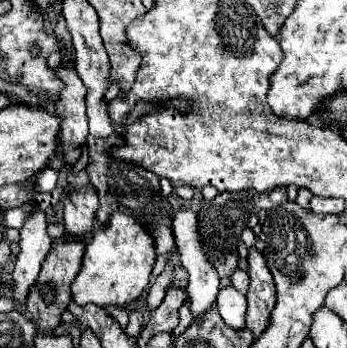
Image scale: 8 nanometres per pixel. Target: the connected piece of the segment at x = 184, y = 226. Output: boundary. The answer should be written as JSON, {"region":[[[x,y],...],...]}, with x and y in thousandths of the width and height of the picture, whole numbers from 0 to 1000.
{"region":[[[507,603],[501,626],[496,626],[496,667],[501,667],[501,695],[507,695],[507,718],[519,730],[519,759],[536,770],[536,782],[548,787],[548,810],[536,822],[542,851],[553,856],[548,891],[559,902],[559,914],[582,908],[594,897],[594,885],[605,885],[622,868],[628,851],[628,822],[634,822],[634,799],[628,782],[617,776],[617,764],[605,764],[605,747],[594,741],[594,724],[582,713],[576,695],[576,672],[571,672],[571,626],[553,603]]]}

